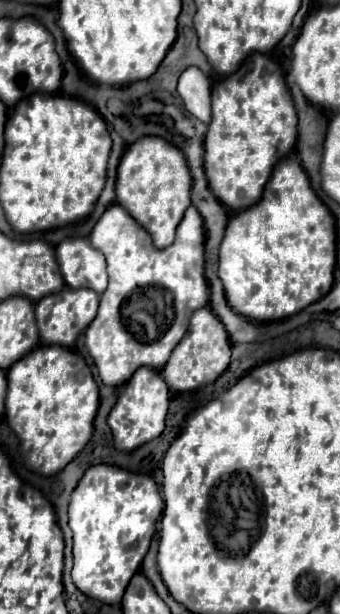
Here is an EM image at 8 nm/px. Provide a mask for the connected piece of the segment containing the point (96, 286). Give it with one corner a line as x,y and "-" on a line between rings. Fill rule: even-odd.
66,238
62,244
56,246
56,260
62,272
62,278
68,288
90,288
96,294
102,294
106,290
108,278
106,278
106,260
102,252
94,250
90,246
88,238

